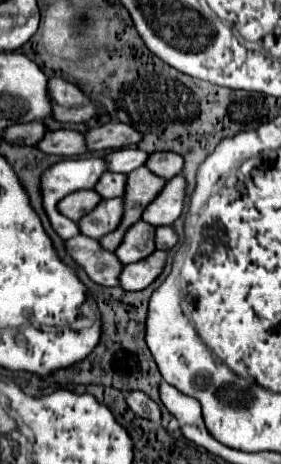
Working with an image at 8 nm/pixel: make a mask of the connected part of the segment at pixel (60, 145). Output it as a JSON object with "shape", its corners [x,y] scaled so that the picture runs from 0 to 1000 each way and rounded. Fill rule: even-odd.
{"shape":[[[267,280],[167,284],[160,297],[132,310],[132,319],[167,332],[210,332],[210,336],[288,336],[317,328],[302,310],[302,289]]]}

